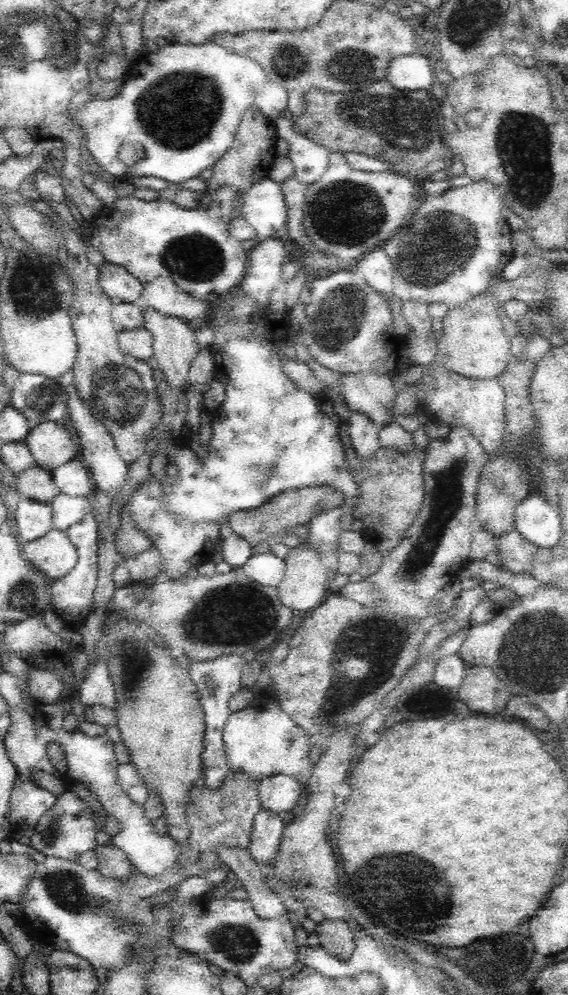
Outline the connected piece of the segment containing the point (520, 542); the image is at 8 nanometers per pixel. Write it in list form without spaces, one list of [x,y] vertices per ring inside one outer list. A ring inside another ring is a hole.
[[[516,528],[498,538],[499,555],[501,566],[514,574],[522,574],[530,560],[534,558],[534,552],[538,548],[530,541],[524,539]]]

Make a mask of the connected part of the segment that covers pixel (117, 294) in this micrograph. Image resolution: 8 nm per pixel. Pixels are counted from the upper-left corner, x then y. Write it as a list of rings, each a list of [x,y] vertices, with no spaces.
[[[104,262],[98,268],[99,286],[110,299],[133,303],[142,296],[143,285],[122,266]]]

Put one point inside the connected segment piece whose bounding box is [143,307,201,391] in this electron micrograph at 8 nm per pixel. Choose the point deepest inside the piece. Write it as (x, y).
(174, 343)

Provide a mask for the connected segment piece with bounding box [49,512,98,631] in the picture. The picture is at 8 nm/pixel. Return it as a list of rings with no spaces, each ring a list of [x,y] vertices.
[[[95,512],[88,513],[81,522],[70,526],[65,533],[70,542],[76,547],[77,562],[66,576],[51,581],[49,608],[52,608],[58,614],[64,622],[65,628],[78,631],[80,626],[86,622],[87,616],[95,610],[92,607],[98,572],[98,552],[96,551],[98,548],[98,524]]]

